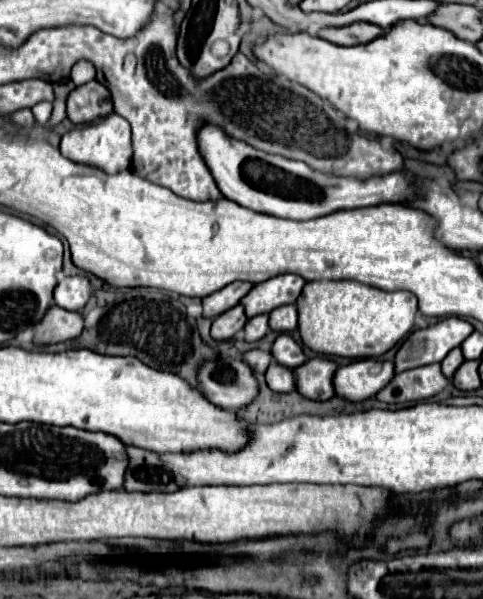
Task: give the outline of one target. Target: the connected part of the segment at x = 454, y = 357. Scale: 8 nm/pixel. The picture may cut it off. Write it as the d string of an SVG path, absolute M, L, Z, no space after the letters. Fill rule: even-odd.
M454 348L452 352L448 352L448 356L442 360L442 372L444 372L444 376L450 380L452 374L458 370L458 366L462 362L464 362L464 356L462 356L460 348Z

